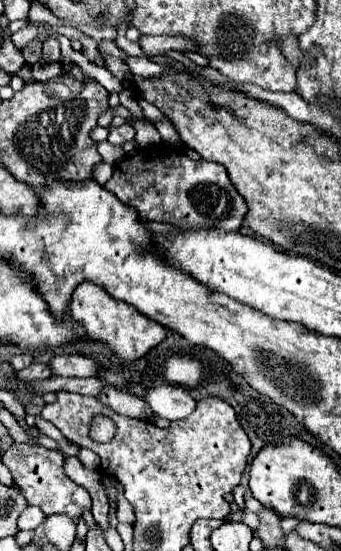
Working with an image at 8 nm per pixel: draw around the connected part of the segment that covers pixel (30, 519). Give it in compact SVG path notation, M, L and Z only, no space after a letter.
M27 506L27 510L19 516L19 528L21 530L35 530L39 524L43 524L45 514L37 506Z

